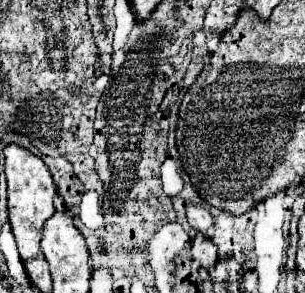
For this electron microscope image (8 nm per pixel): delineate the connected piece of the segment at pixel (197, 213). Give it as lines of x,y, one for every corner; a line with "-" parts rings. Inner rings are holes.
199,204
187,208
187,220
189,220
191,228
197,230
197,232
201,232
201,234
207,234
207,230
213,226
211,214
203,206
199,206

